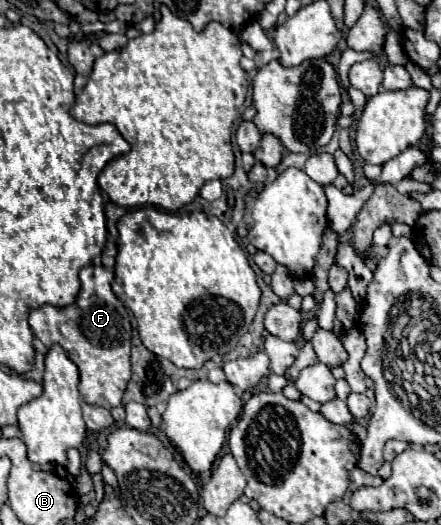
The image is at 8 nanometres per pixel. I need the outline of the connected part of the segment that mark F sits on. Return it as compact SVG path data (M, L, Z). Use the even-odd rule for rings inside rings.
M90 265L80 271L80 293L74 303L66 307L42 305L28 313L32 333L48 347L52 343L62 345L68 359L72 359L80 371L78 391L84 403L100 405L106 409L122 405L122 393L130 375L130 315L120 299L110 289L112 271L106 267Z

